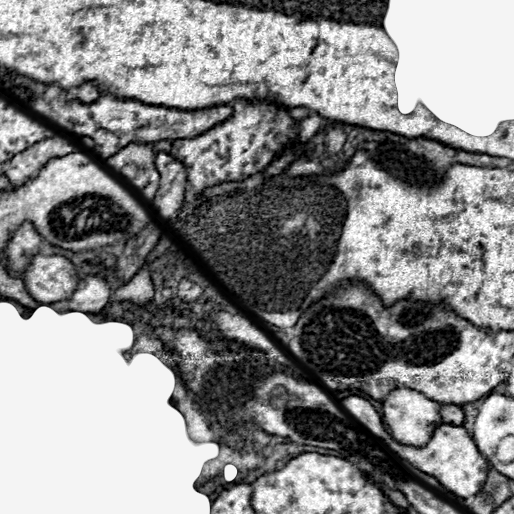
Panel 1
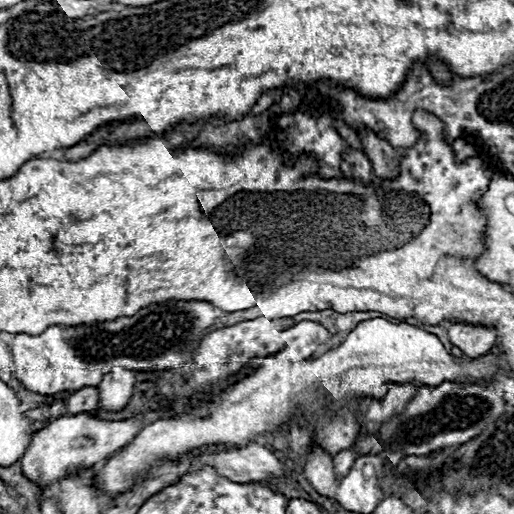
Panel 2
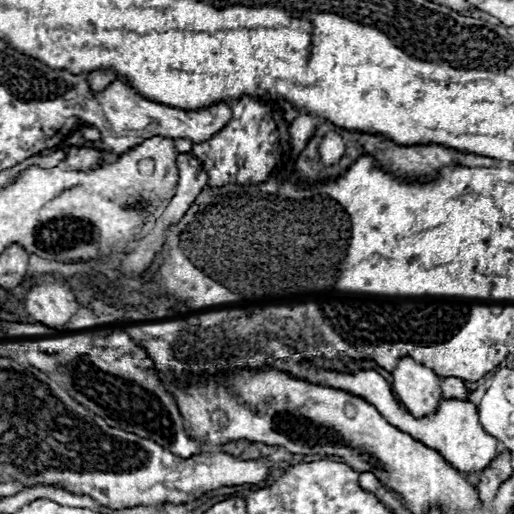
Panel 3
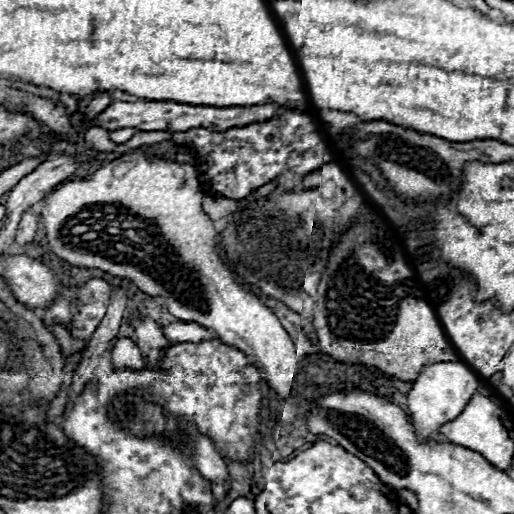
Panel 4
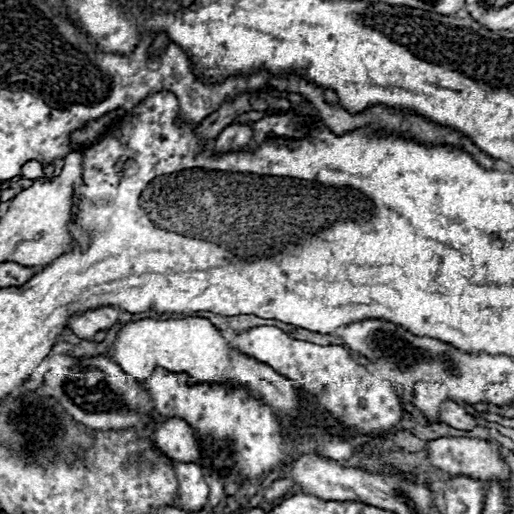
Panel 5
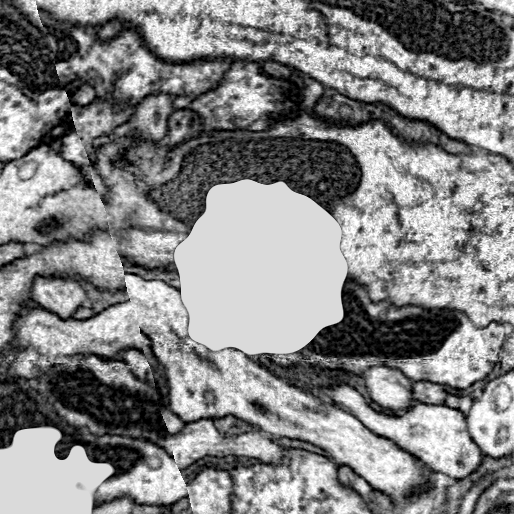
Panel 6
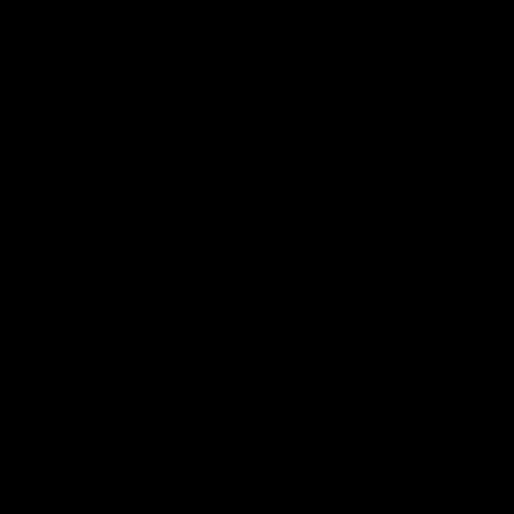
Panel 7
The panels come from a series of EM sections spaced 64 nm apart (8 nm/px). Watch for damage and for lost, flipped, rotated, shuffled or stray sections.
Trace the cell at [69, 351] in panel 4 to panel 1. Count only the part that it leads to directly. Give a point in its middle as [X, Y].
[104, 196]

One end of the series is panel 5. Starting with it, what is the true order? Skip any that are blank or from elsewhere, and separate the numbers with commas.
5, 2, 6, 3, 1, 4

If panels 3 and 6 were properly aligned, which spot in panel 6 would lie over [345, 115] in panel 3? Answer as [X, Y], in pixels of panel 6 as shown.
[356, 91]

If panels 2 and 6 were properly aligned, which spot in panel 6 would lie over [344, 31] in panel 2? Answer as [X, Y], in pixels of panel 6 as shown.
[211, 0]

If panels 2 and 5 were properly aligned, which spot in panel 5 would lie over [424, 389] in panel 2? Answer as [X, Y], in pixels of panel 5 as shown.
[139, 376]

